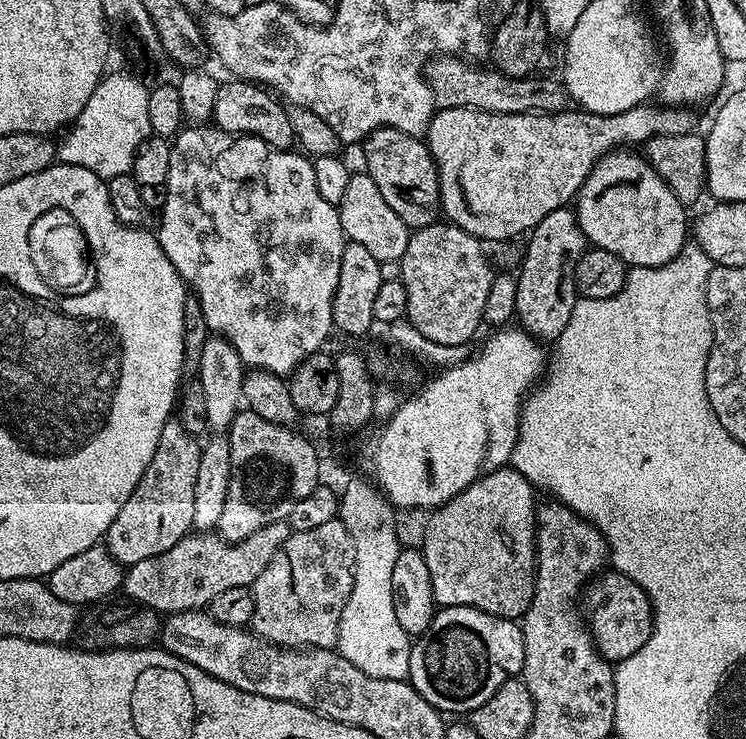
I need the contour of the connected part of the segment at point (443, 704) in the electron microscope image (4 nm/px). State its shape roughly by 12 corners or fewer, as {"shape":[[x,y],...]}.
{"shape":[[440,608],[407,681],[440,713],[478,710],[524,671],[524,629]]}

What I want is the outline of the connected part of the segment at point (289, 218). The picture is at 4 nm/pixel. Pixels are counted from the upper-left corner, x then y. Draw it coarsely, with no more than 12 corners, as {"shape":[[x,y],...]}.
{"shape":[[171,141],[158,239],[288,378],[334,332],[340,209],[296,150]]}

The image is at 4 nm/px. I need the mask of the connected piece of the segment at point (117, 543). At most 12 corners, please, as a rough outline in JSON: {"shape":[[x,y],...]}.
{"shape":[[169,418],[110,522],[122,566],[193,531],[202,444]]}

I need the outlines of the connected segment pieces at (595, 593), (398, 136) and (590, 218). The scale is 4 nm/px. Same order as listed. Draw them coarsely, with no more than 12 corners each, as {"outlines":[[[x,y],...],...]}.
{"outlines":[[[612,570],[587,589],[586,623],[605,660],[646,646],[652,604]],[[397,128],[362,142],[367,174],[409,229],[441,219],[427,143]],[[636,150],[605,153],[574,211],[591,247],[662,266],[685,205]]]}

